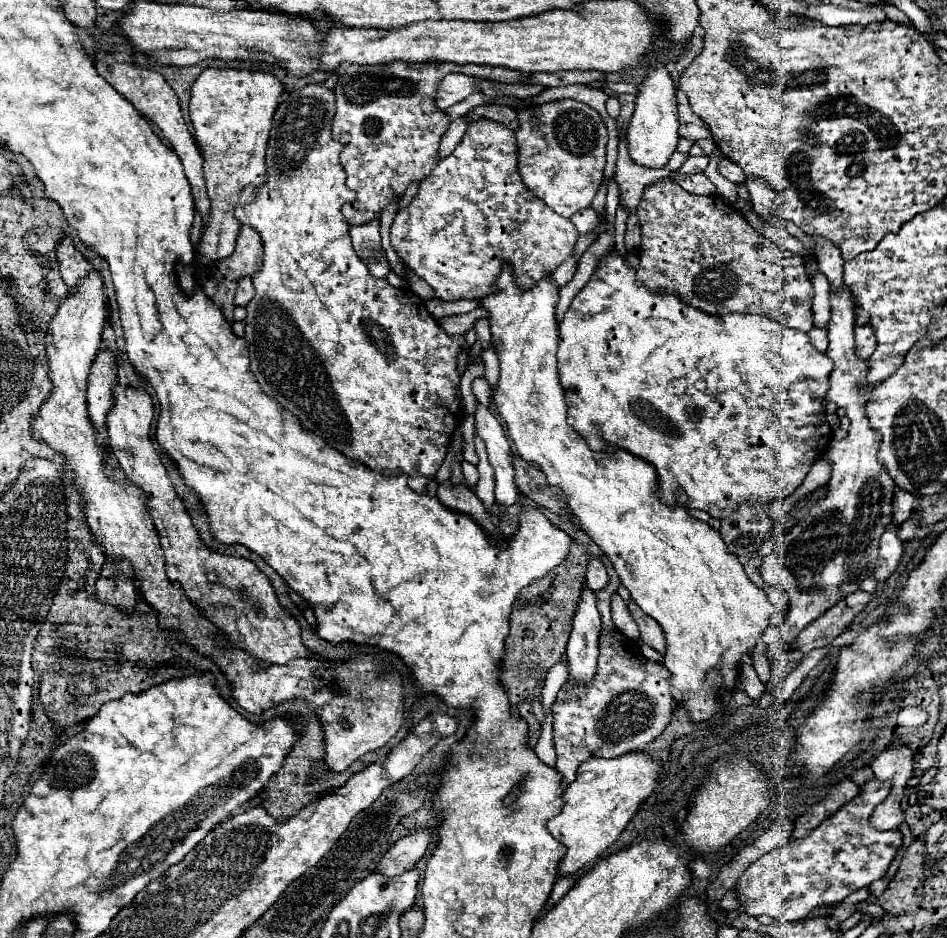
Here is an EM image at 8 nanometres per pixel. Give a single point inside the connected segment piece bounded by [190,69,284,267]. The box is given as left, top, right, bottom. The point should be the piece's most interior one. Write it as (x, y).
(231, 111)

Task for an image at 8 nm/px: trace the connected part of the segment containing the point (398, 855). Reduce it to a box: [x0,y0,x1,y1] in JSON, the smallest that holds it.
[376,827,434,877]

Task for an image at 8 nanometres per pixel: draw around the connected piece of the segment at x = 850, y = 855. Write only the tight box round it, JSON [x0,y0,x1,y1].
[736,779,902,921]

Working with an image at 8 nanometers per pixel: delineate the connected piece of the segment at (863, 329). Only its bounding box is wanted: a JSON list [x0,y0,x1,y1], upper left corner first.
[854,325,876,359]

